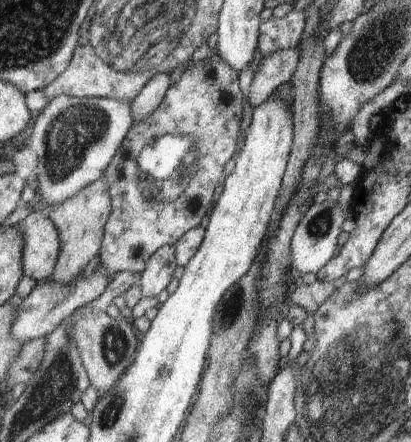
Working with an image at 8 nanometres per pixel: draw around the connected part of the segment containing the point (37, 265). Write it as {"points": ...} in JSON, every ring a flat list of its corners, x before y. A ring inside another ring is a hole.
{"points":[[43,211,32,212,16,226,25,240,23,269,37,283,51,281,62,251,62,240,56,225]]}

